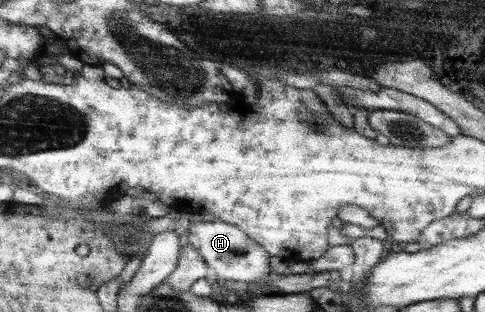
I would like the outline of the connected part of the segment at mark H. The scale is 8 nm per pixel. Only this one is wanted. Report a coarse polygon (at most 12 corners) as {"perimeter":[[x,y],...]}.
{"perimeter":[[193,224],[188,244],[222,281],[266,279],[271,255],[240,227]]}

